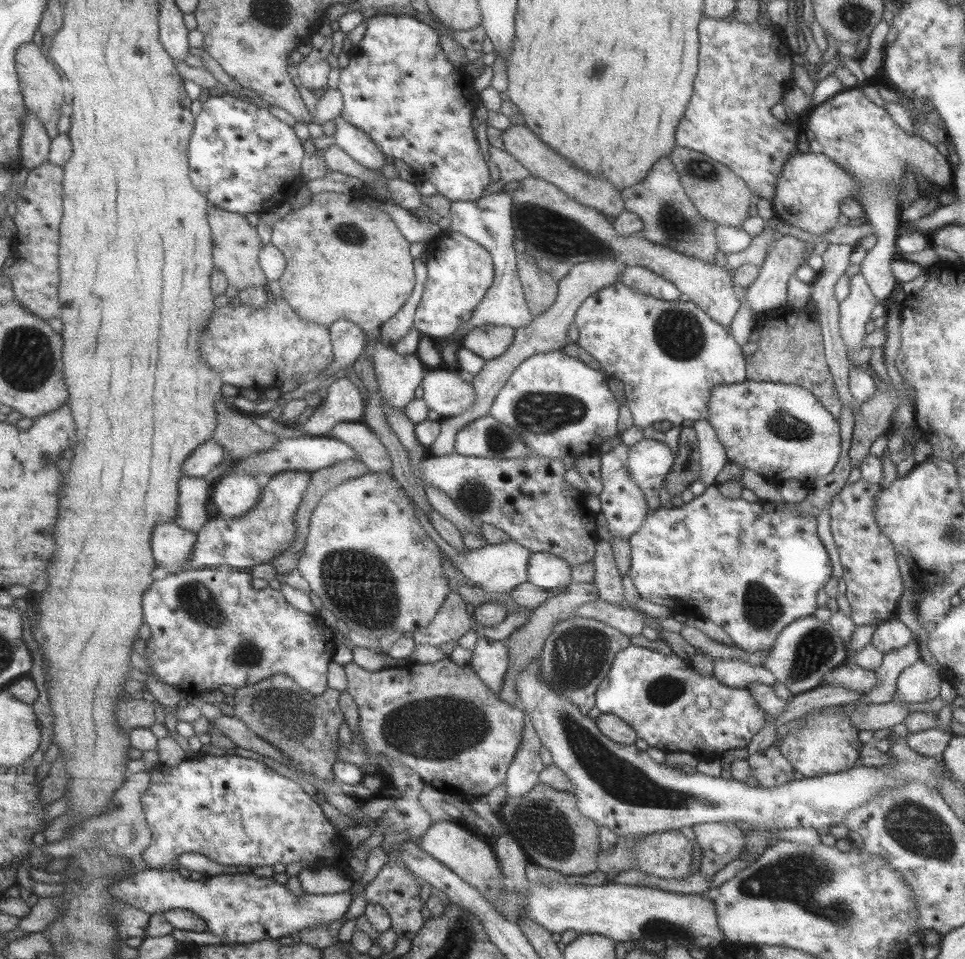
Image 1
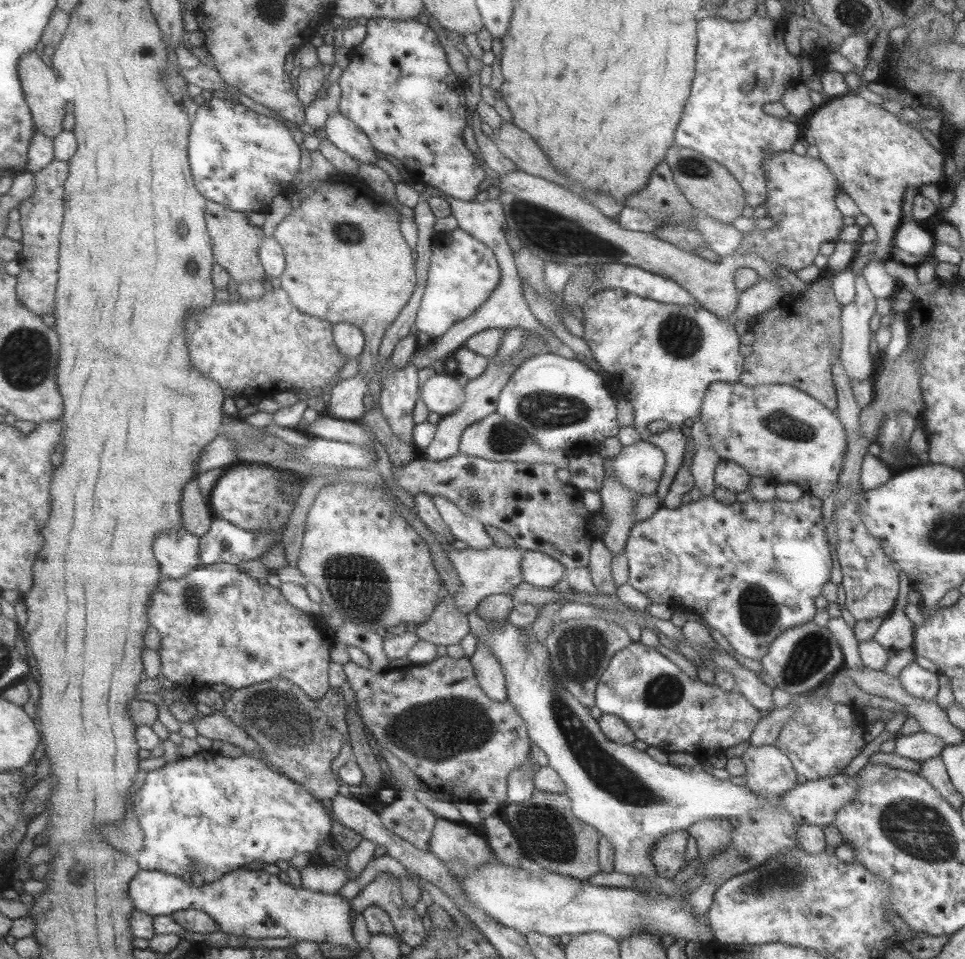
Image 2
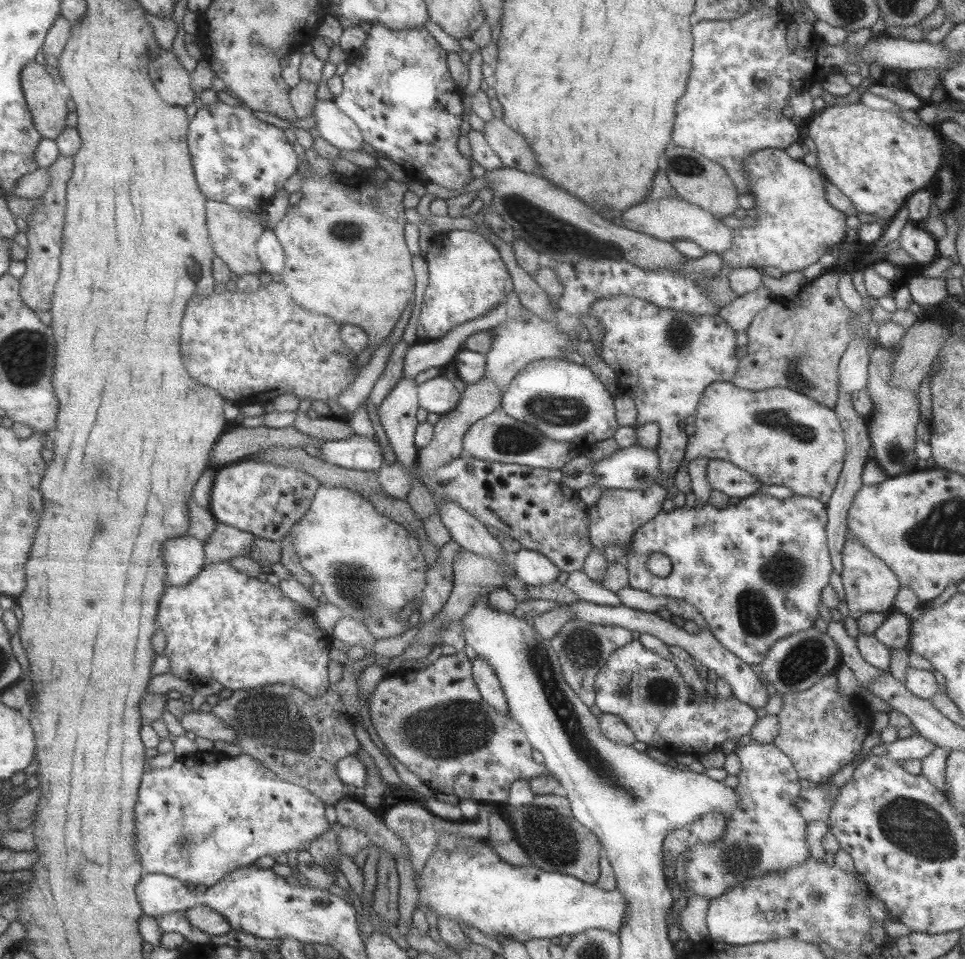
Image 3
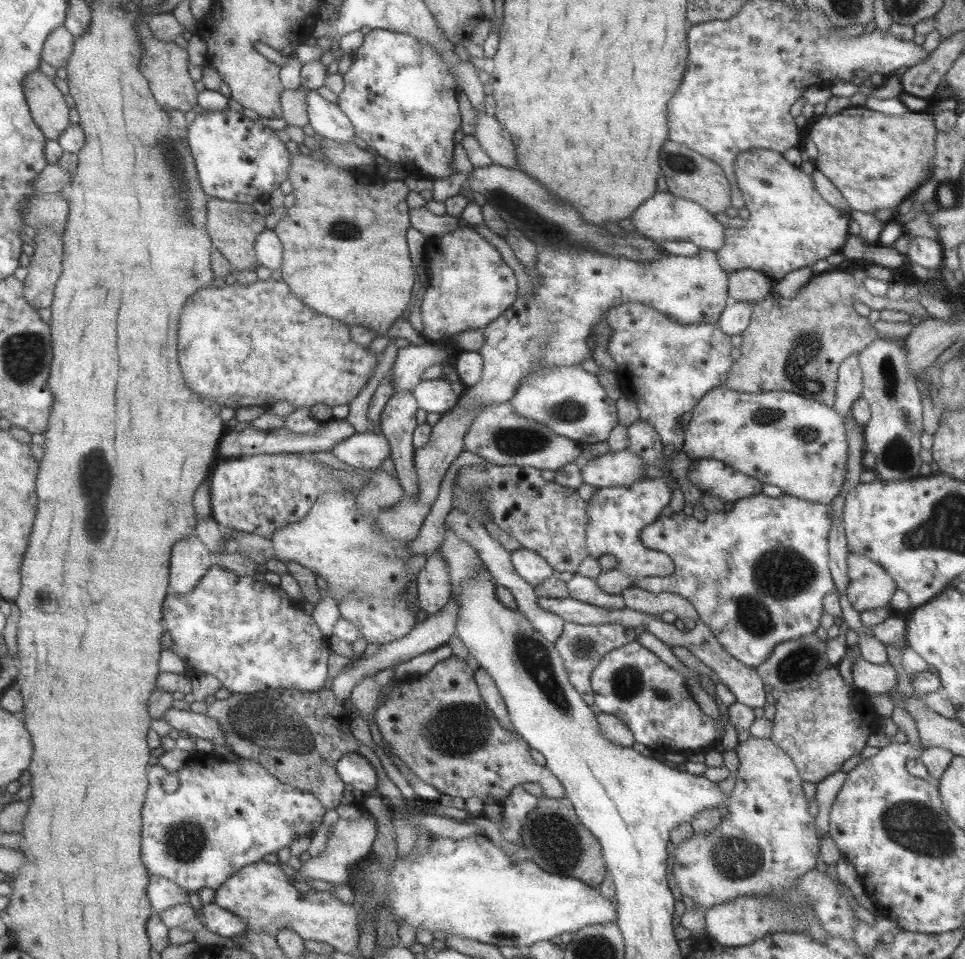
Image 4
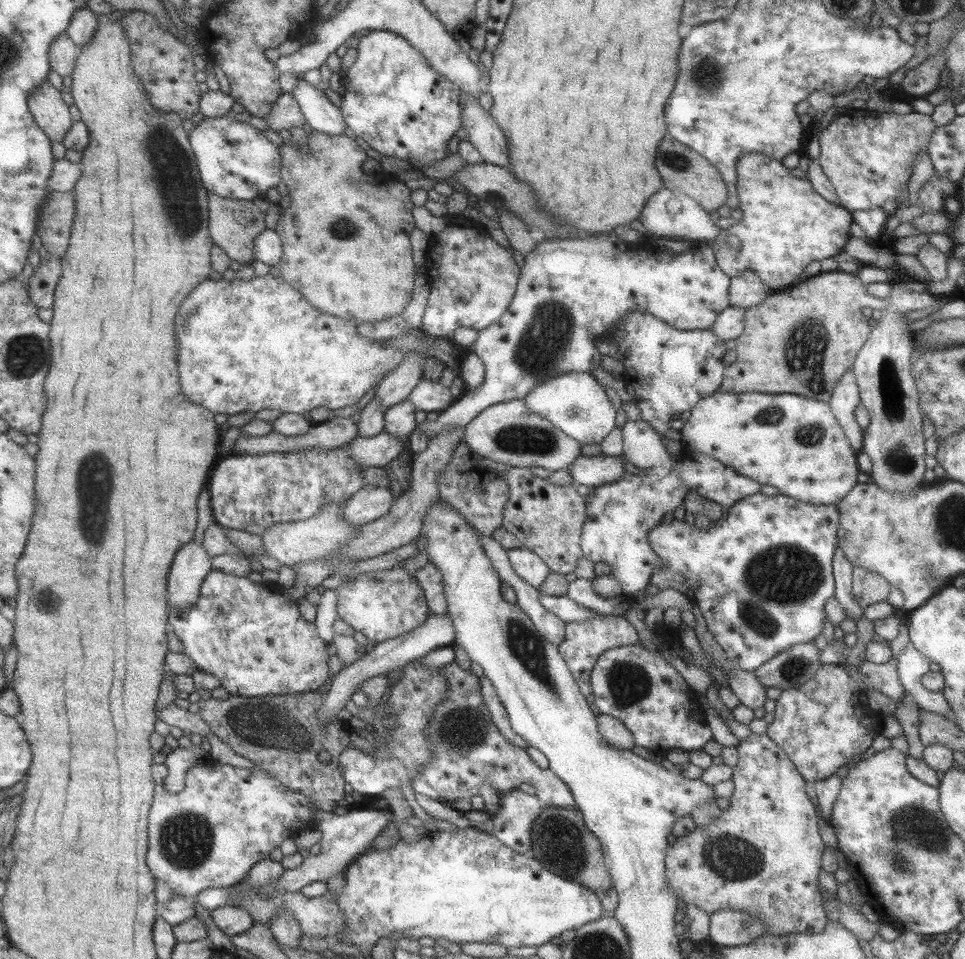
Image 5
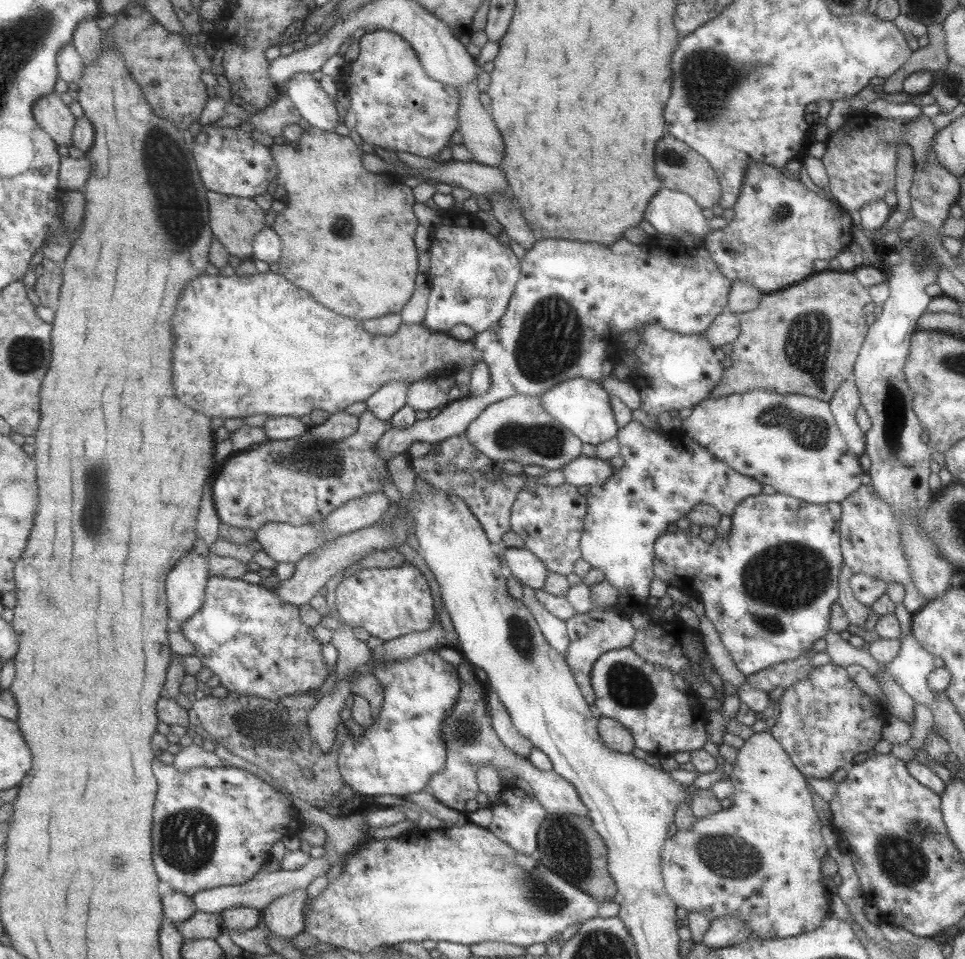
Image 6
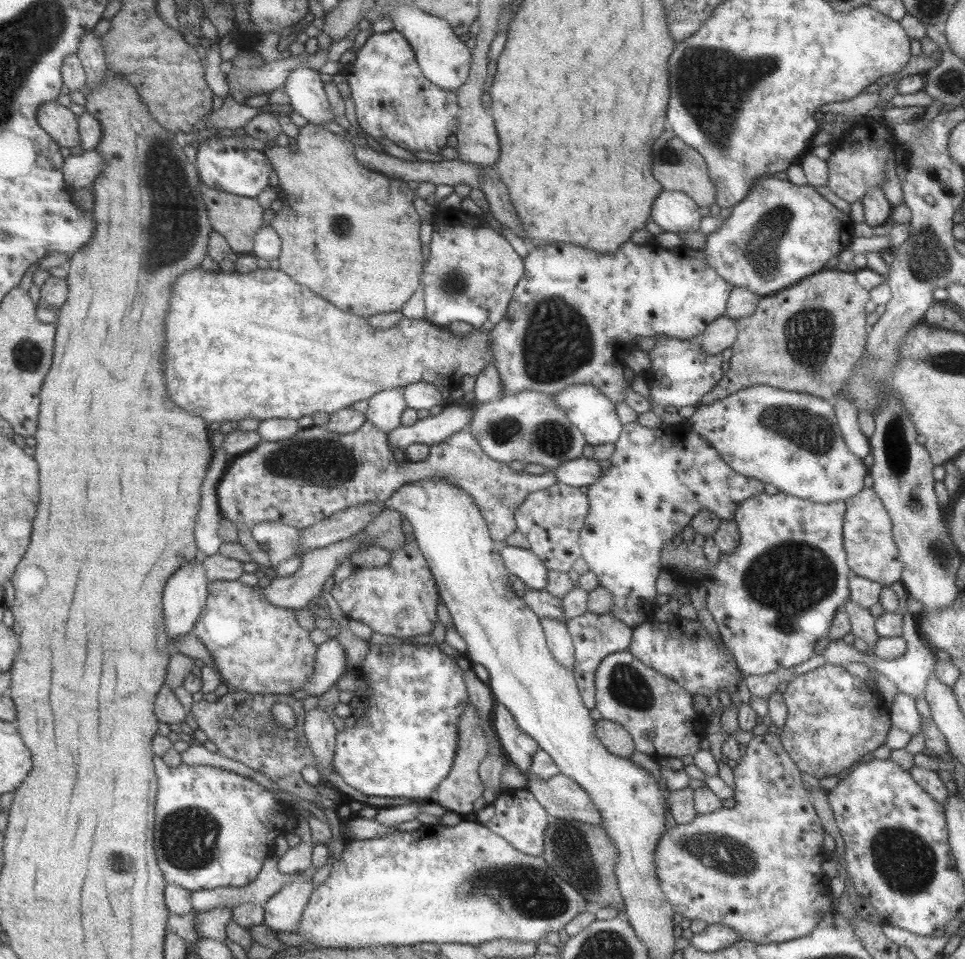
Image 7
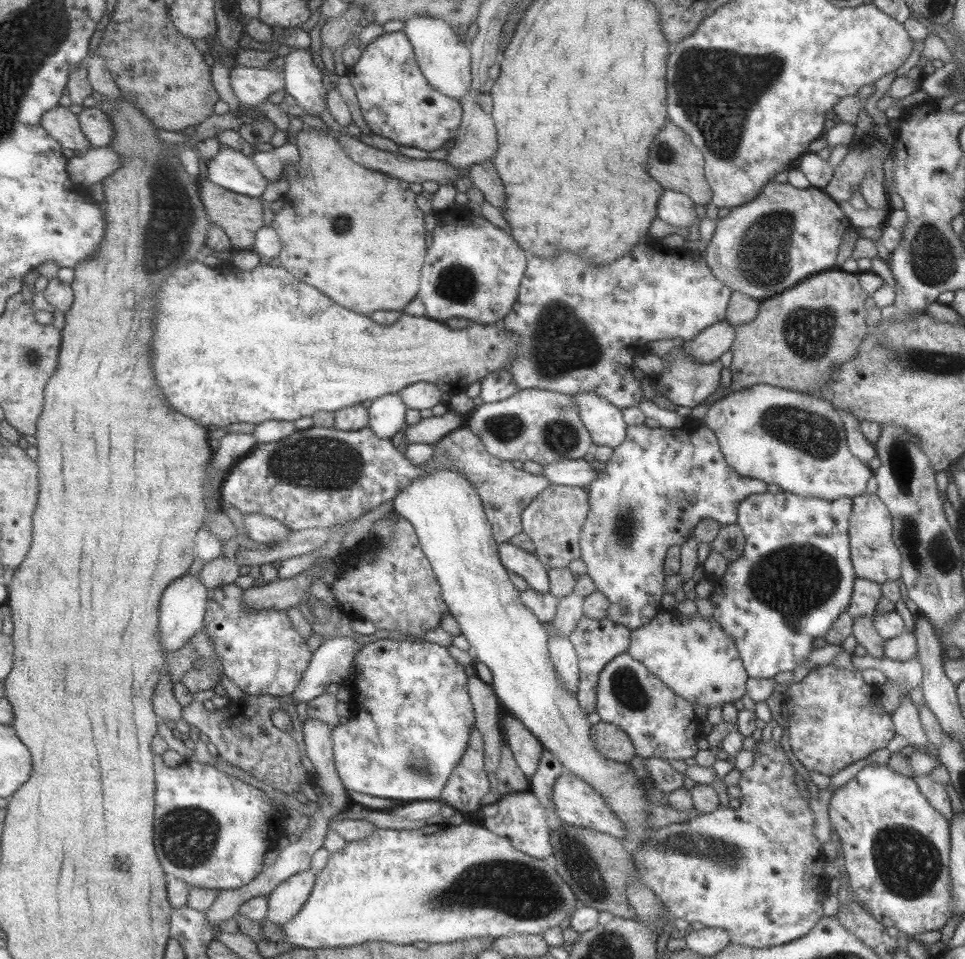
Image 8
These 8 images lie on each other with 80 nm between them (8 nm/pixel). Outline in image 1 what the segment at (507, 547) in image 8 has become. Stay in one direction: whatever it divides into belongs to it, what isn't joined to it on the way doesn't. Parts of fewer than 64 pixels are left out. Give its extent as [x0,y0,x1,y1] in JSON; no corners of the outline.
[527,553,571,591]

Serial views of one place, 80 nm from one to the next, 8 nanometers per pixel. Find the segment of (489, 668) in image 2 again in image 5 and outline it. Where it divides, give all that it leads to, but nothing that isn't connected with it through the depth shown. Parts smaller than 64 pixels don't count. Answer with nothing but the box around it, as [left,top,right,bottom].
[478,675,528,749]

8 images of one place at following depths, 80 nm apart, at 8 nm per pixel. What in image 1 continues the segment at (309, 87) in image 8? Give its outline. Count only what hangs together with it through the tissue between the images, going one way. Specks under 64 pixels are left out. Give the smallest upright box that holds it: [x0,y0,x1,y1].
[332,118,385,171]

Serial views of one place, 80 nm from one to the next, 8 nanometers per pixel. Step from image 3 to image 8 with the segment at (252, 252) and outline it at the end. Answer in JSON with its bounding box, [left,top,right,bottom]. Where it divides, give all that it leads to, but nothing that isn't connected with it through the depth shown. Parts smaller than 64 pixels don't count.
[198,175,264,250]

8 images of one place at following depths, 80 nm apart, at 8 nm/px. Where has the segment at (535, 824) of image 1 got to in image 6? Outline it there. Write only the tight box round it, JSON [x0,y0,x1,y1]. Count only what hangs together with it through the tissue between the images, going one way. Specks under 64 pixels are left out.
[535,813,617,903]

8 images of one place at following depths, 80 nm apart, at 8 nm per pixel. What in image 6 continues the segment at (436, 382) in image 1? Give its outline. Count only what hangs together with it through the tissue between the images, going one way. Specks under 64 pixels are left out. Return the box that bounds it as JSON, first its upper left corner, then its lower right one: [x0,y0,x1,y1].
[406,380,448,412]

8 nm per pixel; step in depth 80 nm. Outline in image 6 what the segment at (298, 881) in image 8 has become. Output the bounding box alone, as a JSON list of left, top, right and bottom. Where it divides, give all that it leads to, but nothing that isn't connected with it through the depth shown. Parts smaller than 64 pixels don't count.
[261,888,307,941]

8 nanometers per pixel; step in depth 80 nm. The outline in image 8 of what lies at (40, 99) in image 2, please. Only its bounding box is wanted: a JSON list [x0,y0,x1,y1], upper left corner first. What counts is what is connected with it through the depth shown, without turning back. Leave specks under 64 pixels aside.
[40,106,91,154]

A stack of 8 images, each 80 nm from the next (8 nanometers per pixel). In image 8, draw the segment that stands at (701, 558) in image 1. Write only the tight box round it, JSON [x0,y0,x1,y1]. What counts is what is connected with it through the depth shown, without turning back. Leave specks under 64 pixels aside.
[704,491,856,678]

